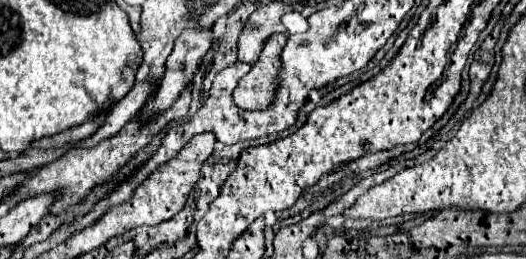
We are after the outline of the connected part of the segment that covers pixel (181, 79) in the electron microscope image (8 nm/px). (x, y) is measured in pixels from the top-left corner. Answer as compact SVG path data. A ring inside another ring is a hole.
M212 29L184 31L180 39L176 39L174 51L168 57L164 83L156 91L156 99L152 99L152 111L156 111L156 107L170 107L176 95L180 95L180 91L188 83L192 83L192 77L202 61L202 55L208 53L210 45Z

